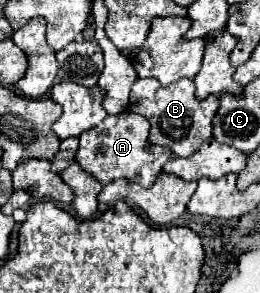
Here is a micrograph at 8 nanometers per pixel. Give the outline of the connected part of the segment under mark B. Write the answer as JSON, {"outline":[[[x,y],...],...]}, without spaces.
{"outline":[[[137,79],[131,89],[129,109],[147,117],[151,123],[151,141],[161,147],[169,147],[173,155],[193,155],[207,139],[213,137],[213,117],[219,109],[219,97],[211,95],[203,101],[195,97],[195,83],[191,79],[177,81],[175,85],[159,85],[155,79]]]}

